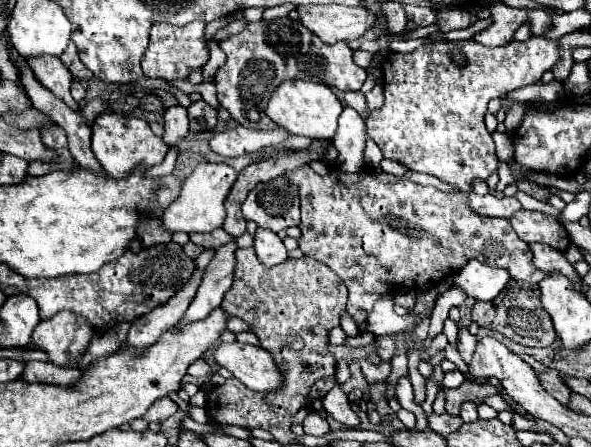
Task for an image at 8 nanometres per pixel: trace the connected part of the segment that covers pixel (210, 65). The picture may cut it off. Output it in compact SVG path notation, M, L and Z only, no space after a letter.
M216 37L208 39L208 47L210 47L210 61L204 65L202 71L216 71L224 63L224 51L218 47Z

